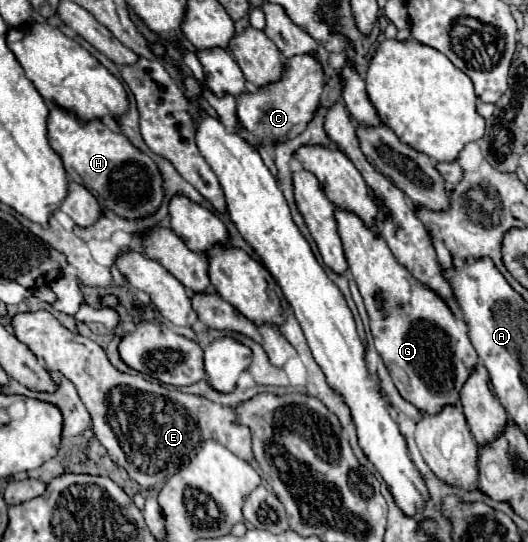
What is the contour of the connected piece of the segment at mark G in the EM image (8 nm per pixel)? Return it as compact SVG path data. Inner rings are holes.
M335 210L335 218L339 224L339 236L343 240L349 270L365 300L375 348L383 358L399 394L407 402L417 406L421 414L439 414L443 406L457 404L461 388L465 386L467 378L473 374L479 362L479 356L467 338L467 324L451 312L451 308L447 306L447 302L443 302L443 298L439 298L439 294L435 294L429 286L423 286L423 282L413 278L411 272L393 258L385 240L367 230L361 218L345 210Z

